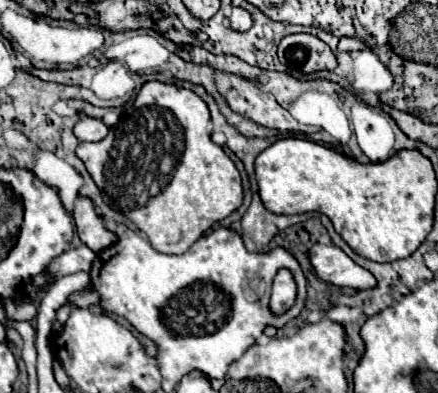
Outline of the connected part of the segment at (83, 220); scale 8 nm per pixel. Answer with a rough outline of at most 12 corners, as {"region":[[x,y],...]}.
{"region":[[79,197],[73,219],[79,239],[101,251],[115,243],[115,233],[107,231],[95,215],[93,201]]}

